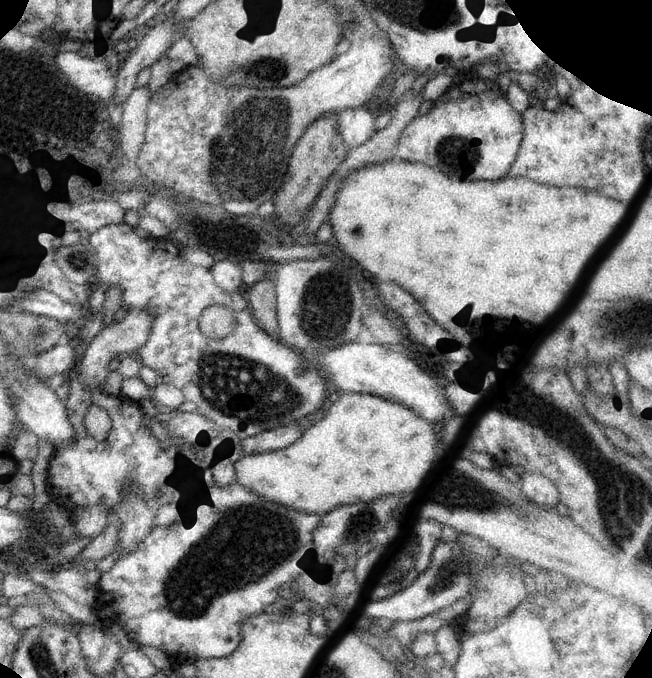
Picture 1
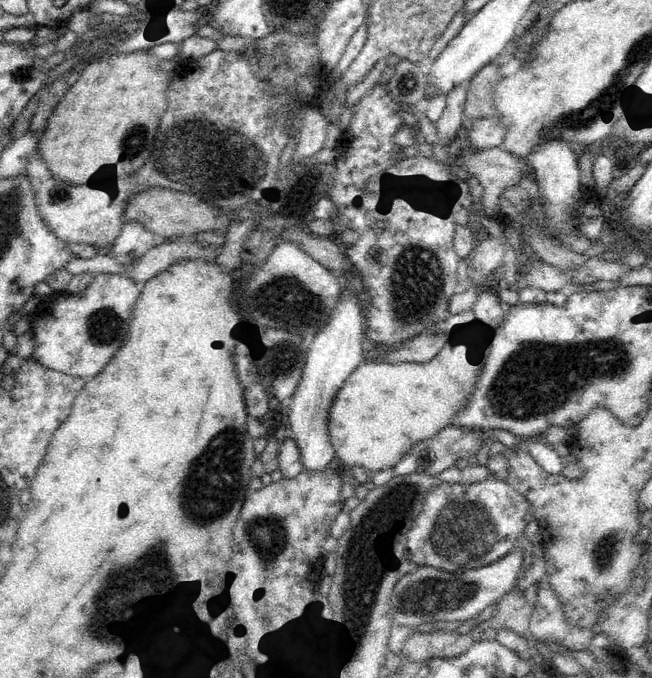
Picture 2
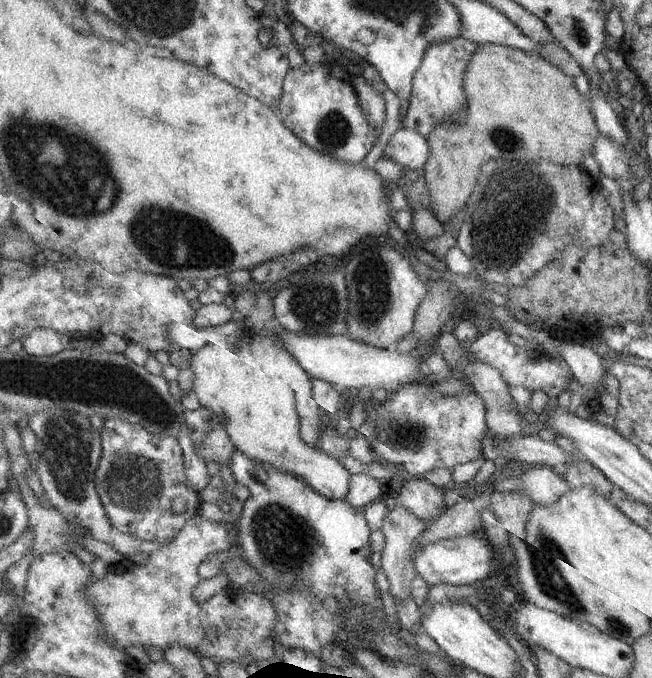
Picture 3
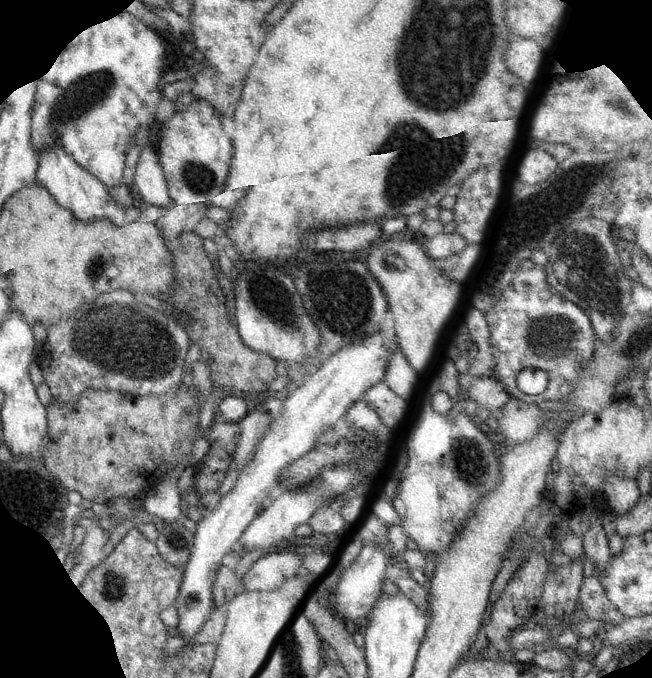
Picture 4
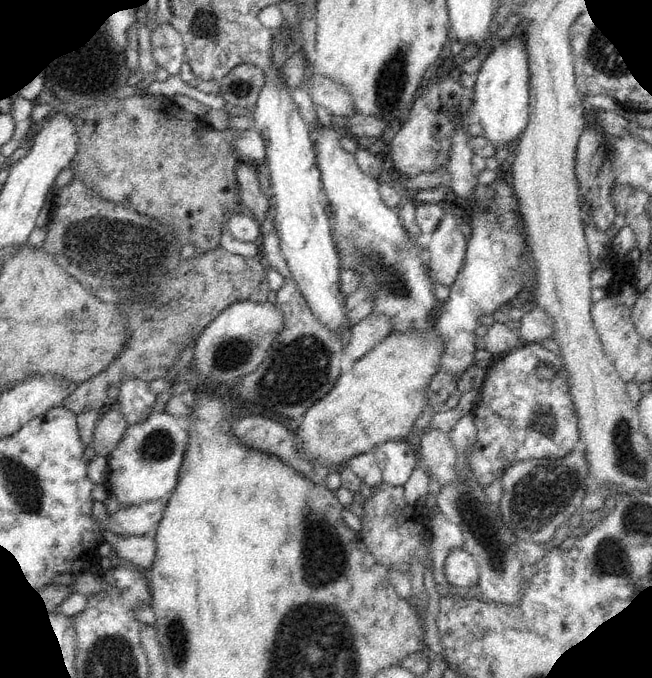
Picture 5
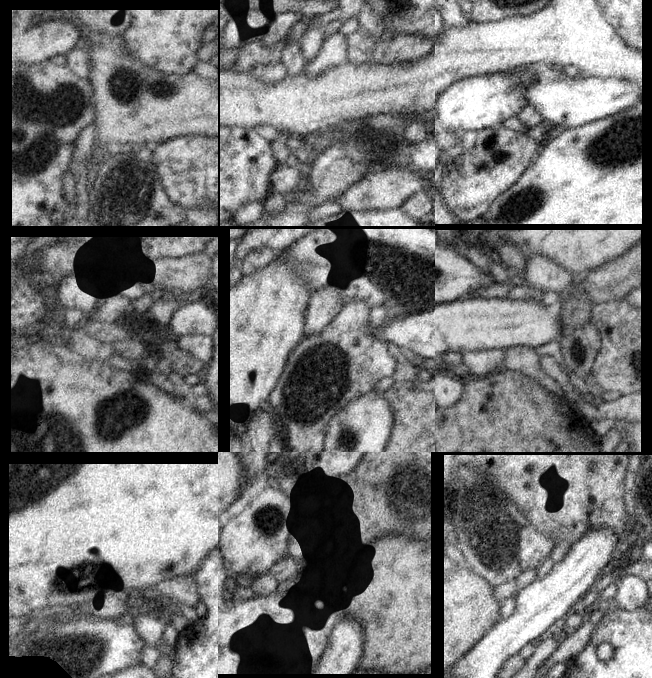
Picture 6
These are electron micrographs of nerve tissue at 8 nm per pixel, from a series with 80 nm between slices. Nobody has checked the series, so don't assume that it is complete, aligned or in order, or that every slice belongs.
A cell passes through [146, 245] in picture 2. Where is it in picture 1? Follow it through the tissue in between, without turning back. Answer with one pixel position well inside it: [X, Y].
[356, 126]

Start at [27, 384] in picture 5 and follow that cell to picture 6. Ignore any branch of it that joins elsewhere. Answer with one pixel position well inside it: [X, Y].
[340, 658]

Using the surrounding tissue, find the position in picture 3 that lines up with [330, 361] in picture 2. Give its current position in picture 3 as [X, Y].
[312, 351]

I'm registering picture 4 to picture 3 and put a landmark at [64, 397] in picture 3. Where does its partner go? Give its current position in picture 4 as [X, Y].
[559, 226]

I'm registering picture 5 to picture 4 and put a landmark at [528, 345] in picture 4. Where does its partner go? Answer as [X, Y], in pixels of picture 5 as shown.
[528, 402]

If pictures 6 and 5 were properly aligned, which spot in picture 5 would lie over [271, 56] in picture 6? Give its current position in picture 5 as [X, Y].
[612, 310]

